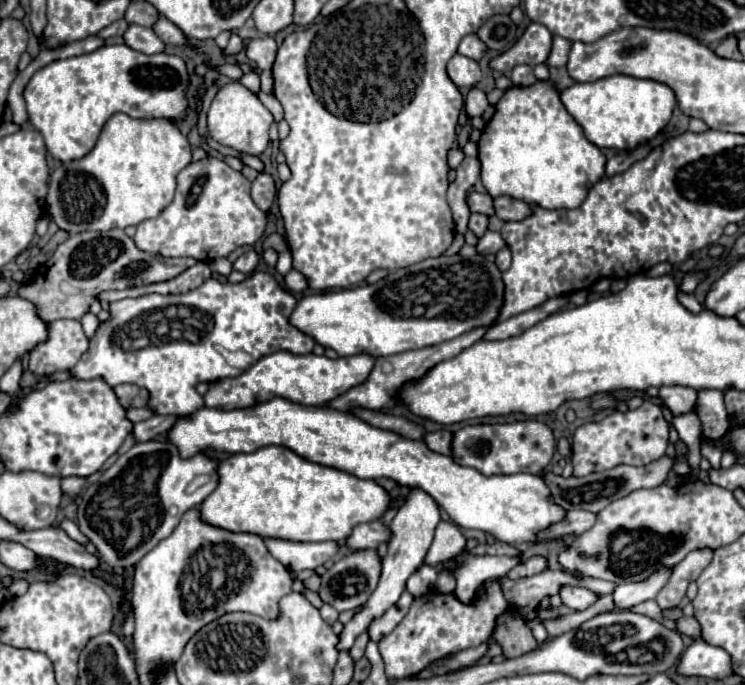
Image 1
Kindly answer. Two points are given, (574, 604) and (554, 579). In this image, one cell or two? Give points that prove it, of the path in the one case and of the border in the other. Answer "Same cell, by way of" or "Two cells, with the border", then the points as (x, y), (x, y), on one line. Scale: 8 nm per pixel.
Two cells, with the border (559, 595), (560, 591), (565, 586), (580, 586), (583, 588), (588, 588), (589, 590), (592, 590), (593, 592), (596, 592), (599, 595)

